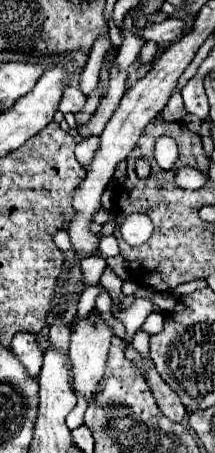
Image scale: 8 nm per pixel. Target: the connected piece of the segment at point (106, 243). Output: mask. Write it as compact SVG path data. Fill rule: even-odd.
M113 235L104 237L100 240L99 250L105 257L113 257L120 253L118 242Z

